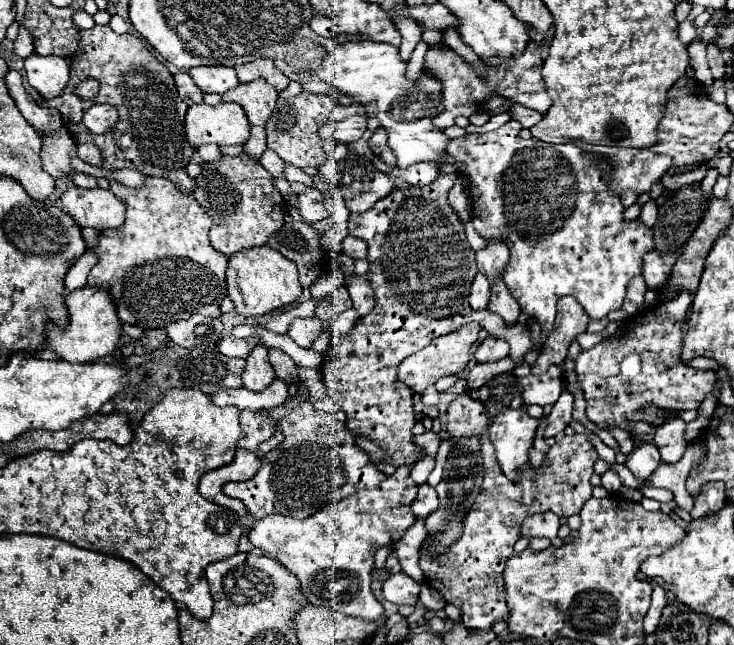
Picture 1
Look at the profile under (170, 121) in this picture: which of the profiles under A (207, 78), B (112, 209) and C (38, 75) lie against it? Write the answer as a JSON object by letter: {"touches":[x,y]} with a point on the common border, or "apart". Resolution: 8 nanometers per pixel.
{"A":"apart","B":"apart","C":{"touches":[69,70]}}

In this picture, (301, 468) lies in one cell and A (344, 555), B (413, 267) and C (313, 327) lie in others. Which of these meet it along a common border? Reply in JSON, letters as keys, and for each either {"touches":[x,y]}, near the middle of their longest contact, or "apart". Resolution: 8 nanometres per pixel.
{"A":{"touches":[319,509]},"B":{"touches":[349,429]},"C":"apart"}

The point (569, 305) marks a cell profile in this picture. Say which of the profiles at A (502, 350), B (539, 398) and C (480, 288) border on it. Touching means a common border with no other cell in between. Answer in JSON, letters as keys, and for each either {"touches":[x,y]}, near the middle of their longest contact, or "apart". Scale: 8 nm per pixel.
{"A":"apart","B":{"touches":[546,370]},"C":"apart"}

